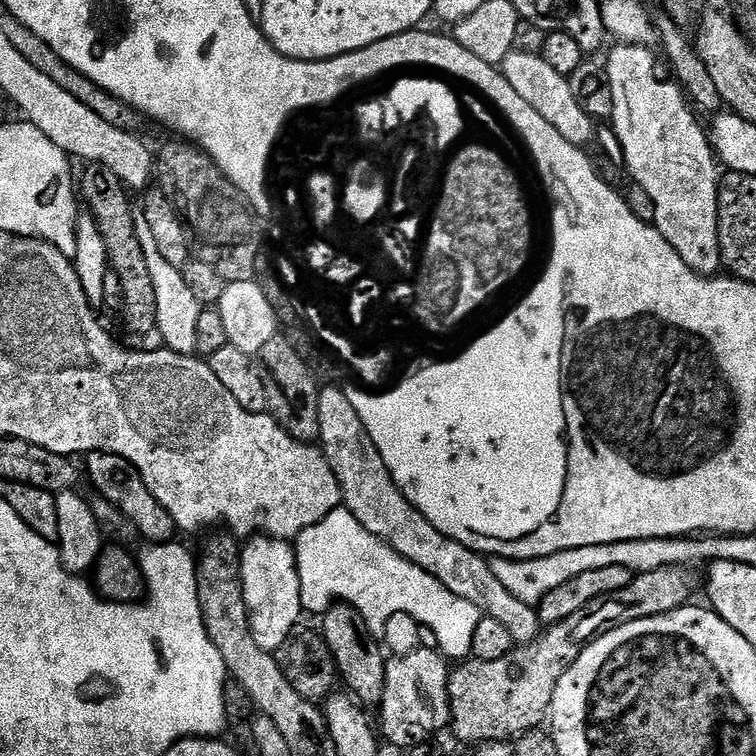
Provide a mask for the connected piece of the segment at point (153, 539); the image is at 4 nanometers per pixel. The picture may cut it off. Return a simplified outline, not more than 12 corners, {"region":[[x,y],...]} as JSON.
{"region":[[89,452],[95,491],[148,544],[177,535],[174,518],[146,492],[126,458]]}

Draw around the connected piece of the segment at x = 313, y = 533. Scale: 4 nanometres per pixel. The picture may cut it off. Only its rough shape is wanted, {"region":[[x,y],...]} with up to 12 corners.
{"region":[[343,506],[294,541],[305,613],[410,614],[449,661],[482,613]]}

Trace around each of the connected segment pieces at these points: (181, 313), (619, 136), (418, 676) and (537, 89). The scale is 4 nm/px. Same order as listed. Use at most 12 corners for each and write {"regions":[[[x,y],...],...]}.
{"regions":[[[144,215],[138,242],[158,298],[156,332],[170,352],[198,346],[202,306],[158,251]],[[651,47],[606,59],[610,124],[656,229],[722,268],[709,133]],[[387,661],[380,728],[401,750],[449,727],[450,664]],[[513,50],[506,82],[566,142],[588,146],[594,121],[543,55]]]}

